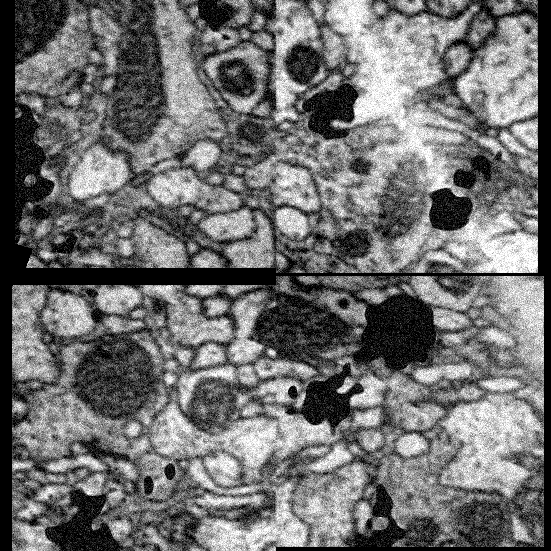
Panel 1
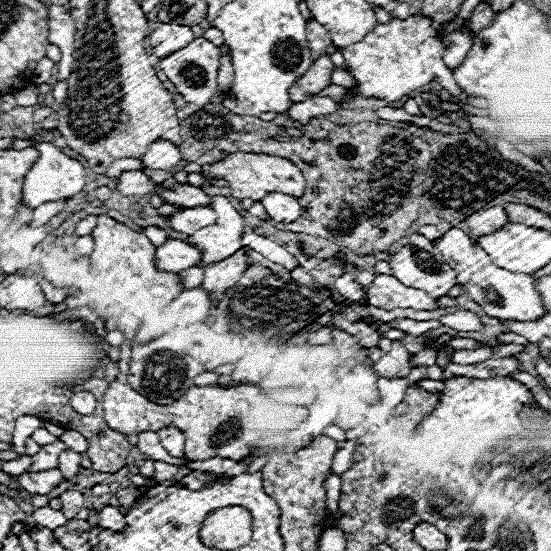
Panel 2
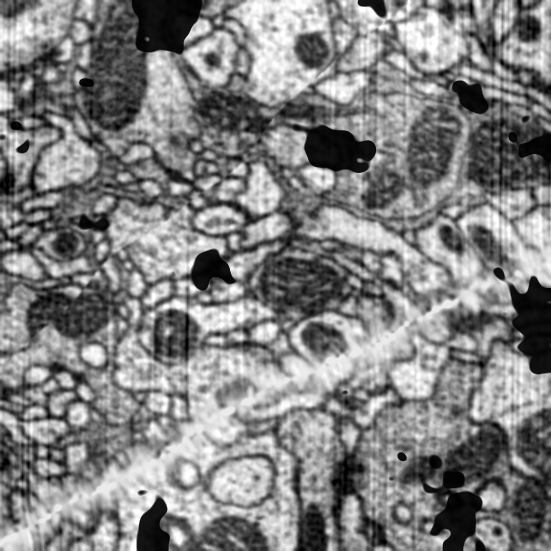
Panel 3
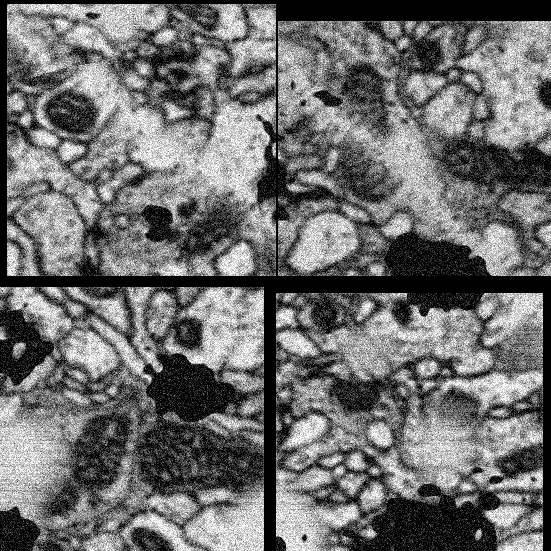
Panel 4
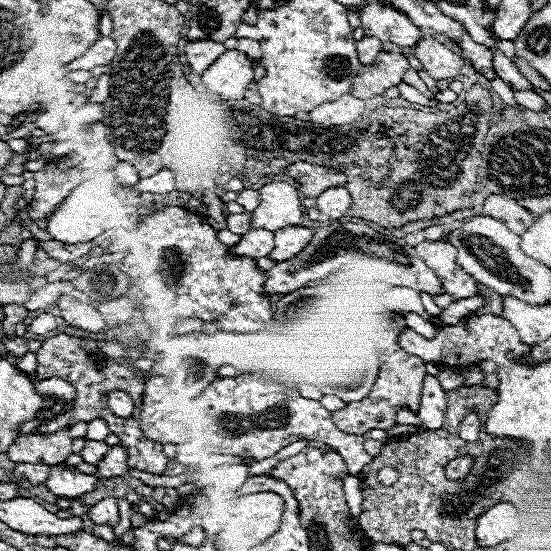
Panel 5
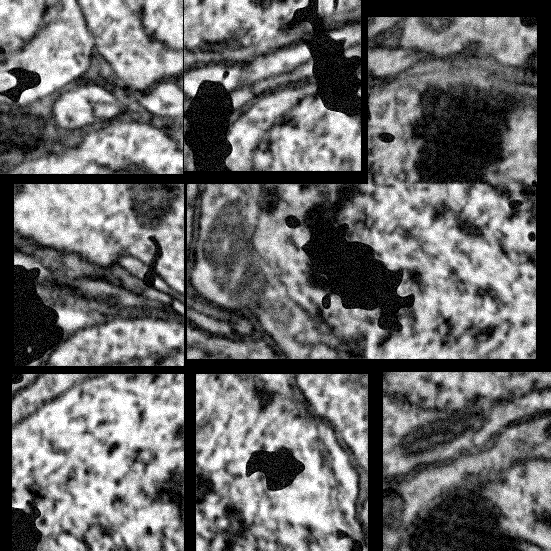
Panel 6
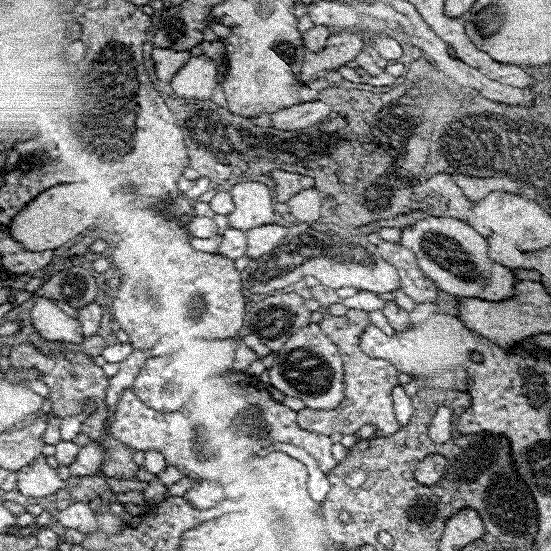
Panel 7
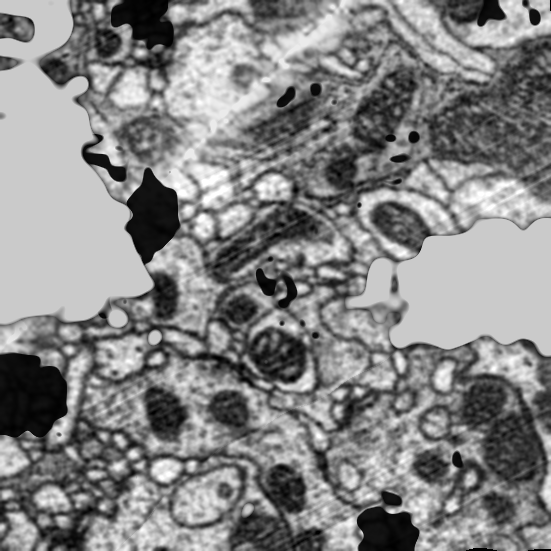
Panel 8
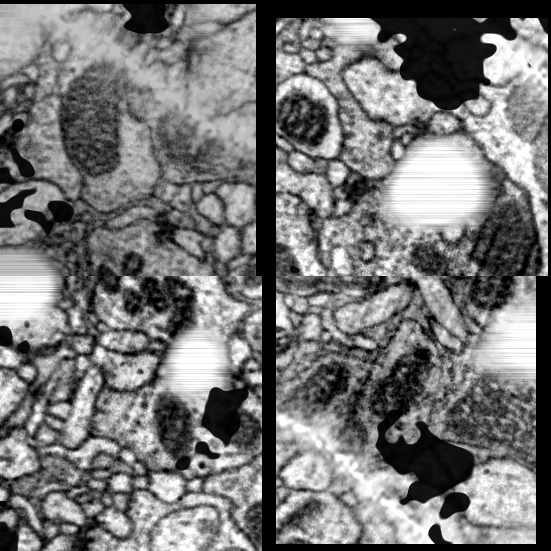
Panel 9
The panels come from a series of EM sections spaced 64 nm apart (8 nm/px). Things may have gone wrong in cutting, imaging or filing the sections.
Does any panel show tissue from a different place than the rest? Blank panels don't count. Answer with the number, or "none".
6

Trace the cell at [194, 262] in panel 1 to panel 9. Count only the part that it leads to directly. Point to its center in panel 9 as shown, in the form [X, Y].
[228, 244]

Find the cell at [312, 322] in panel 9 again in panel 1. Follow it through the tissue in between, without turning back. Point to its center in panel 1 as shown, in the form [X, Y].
[334, 49]

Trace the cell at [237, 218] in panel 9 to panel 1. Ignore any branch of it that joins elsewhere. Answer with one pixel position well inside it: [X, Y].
[257, 254]

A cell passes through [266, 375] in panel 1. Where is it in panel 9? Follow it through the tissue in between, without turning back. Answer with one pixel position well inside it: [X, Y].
[148, 280]

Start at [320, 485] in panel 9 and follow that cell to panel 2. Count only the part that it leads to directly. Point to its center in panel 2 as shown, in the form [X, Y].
[284, 209]

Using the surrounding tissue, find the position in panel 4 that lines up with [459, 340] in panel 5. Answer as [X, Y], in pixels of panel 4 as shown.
[175, 71]

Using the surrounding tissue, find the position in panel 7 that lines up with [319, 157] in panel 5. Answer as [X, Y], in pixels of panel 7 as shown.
[288, 161]

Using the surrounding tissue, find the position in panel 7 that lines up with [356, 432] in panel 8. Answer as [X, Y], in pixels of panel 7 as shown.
[354, 472]

